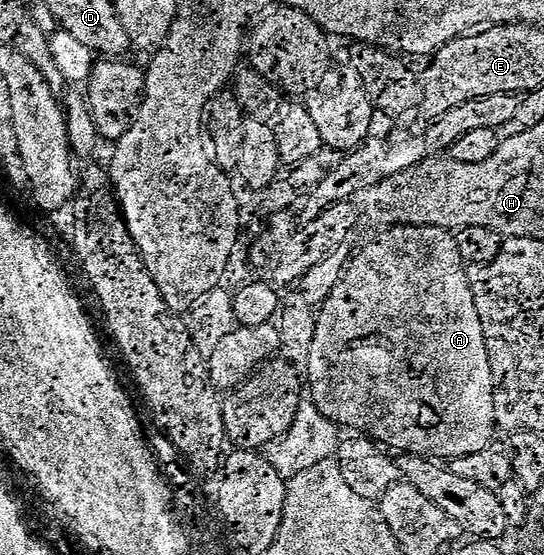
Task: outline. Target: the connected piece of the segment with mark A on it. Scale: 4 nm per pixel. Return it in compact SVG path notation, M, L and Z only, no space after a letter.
M395 227L381 232L375 243L359 250L351 258L342 280L332 289L320 310L317 312L315 340L312 341L311 356L305 374L308 379L308 395L312 402L339 428L351 427L351 432L365 433L369 438L393 449L398 453L410 452L413 455L433 457L438 461L459 459L495 442L496 409L494 408L494 382L492 365L488 357L488 345L484 341L484 325L480 325L480 313L476 313L476 301L472 297L467 264L456 249L454 235L440 227Z

